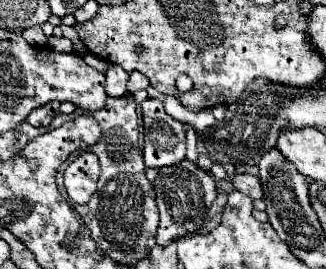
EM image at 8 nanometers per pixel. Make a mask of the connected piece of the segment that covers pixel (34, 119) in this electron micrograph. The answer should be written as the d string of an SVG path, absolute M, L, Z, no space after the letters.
M53 101L53 103L43 105L41 109L35 109L35 111L27 117L27 123L33 125L33 127L47 127L57 113L59 113L59 103Z

